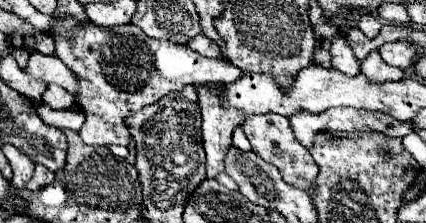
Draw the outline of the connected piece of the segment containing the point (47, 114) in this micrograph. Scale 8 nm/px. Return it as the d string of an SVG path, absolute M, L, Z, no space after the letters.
M39 105L37 113L39 117L56 128L70 128L70 130L78 130L84 122L84 114L82 112L72 112L72 110L52 110L48 105Z

